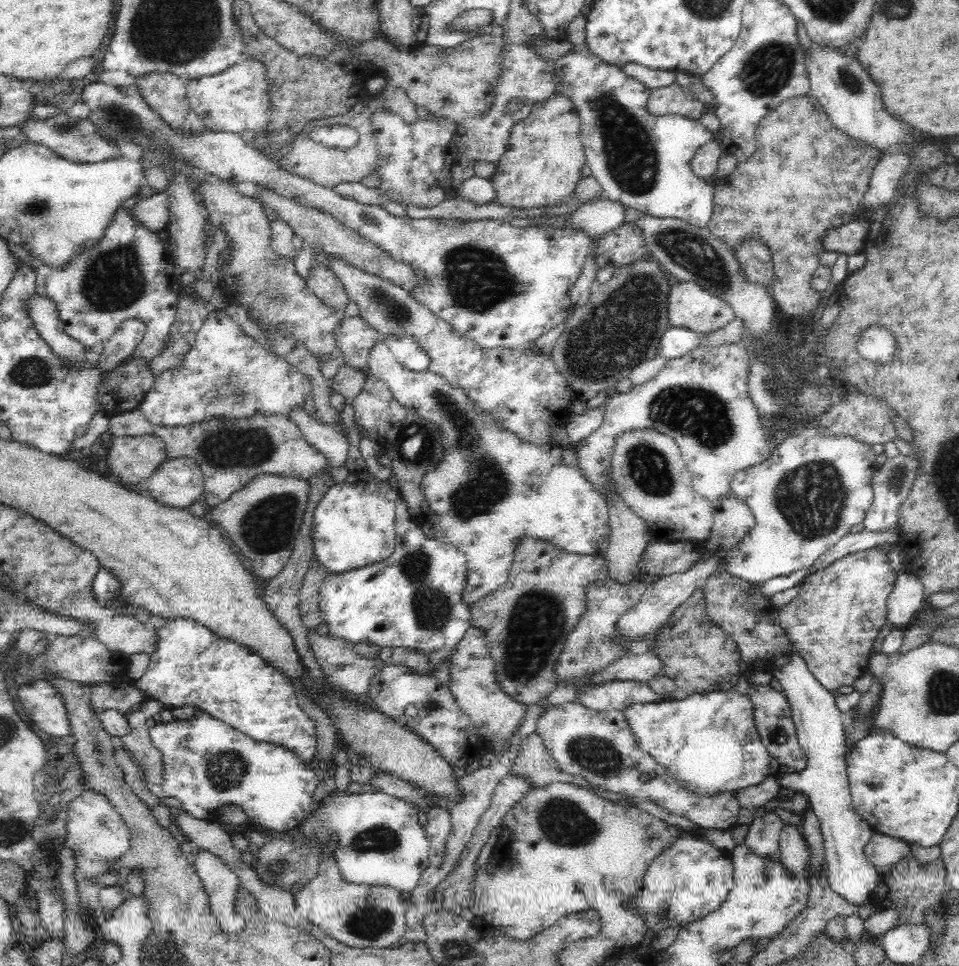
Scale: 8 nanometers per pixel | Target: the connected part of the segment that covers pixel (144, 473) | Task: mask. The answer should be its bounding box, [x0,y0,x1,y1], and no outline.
[107,435,167,484]

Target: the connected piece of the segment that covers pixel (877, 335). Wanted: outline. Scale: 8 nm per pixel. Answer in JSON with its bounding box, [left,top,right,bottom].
[855,325,898,363]

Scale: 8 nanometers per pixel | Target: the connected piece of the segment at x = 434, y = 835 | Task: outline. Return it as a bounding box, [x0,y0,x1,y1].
[423,806,451,869]

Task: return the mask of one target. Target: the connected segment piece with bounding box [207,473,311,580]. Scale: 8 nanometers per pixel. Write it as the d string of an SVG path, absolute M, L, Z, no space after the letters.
M261 473L242 489L228 496L226 501L214 506L207 517L214 520L218 528L228 532L233 546L248 560L252 560L256 568L262 568L254 570L254 576L268 580L282 572L292 554L308 504L310 489L311 484L308 480Z

